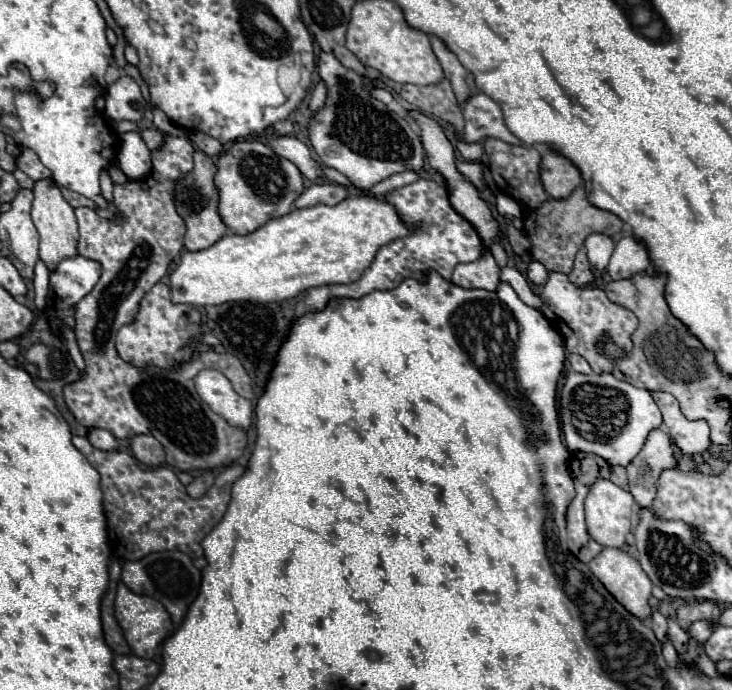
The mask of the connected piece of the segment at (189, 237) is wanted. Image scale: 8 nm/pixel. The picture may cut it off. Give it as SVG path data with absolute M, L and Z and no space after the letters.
M195 151L193 155L193 161L195 161L195 167L193 171L185 173L177 183L175 183L175 193L173 193L173 199L175 199L175 207L177 207L177 213L181 215L181 219L185 221L187 225L187 233L185 233L185 249L189 251L201 251L201 249L207 249L209 245L213 245L215 241L219 241L225 233L227 233L227 225L223 223L219 211L217 211L217 205L219 205L219 191L215 187L215 173L217 173L217 167L213 163L213 159L209 155L205 155L203 151Z

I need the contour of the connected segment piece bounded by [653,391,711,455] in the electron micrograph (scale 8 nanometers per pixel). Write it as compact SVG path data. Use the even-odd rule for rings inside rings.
M655 391L653 399L657 407L663 413L663 425L669 429L671 441L683 451L683 453L703 453L709 445L709 425L705 421L685 421L677 399L669 393Z

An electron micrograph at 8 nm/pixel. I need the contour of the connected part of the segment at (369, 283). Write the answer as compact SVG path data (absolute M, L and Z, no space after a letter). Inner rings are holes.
M420 178L411 185L387 193L385 201L397 209L397 215L411 229L411 233L405 239L395 239L389 245L383 245L377 251L371 267L365 269L365 273L355 283L309 289L305 297L305 311L323 311L331 299L359 299L375 289L389 291L409 277L425 283L429 271L437 271L443 279L449 281L455 265L471 263L481 257L485 249L483 241L479 239L473 225L451 207L445 186Z

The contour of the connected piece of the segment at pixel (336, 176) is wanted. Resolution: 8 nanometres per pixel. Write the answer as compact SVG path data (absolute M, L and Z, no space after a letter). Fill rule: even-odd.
M321 165L320 167L327 181L332 183L338 183L347 188L350 187L351 185L350 181L343 174L339 173L337 170L333 168L325 167L324 165Z

